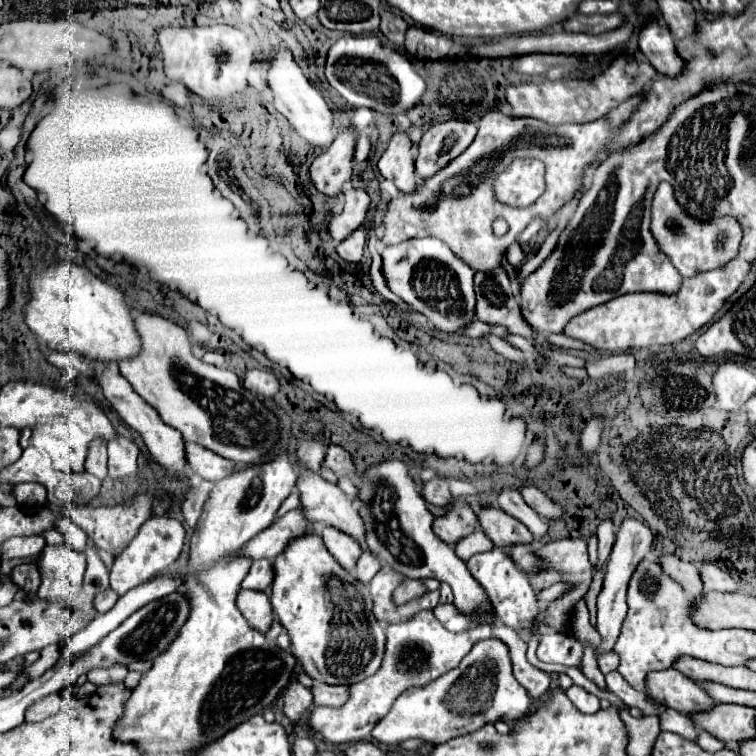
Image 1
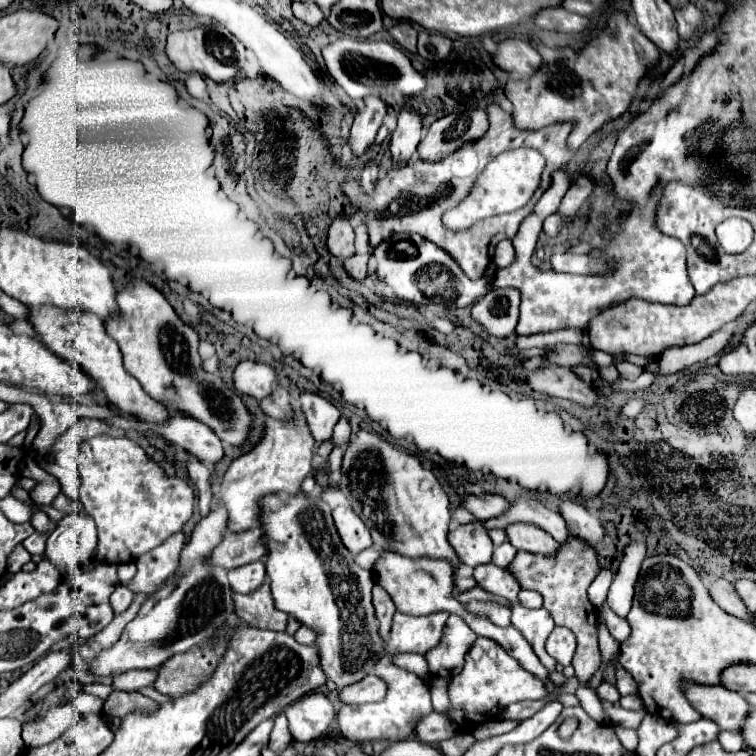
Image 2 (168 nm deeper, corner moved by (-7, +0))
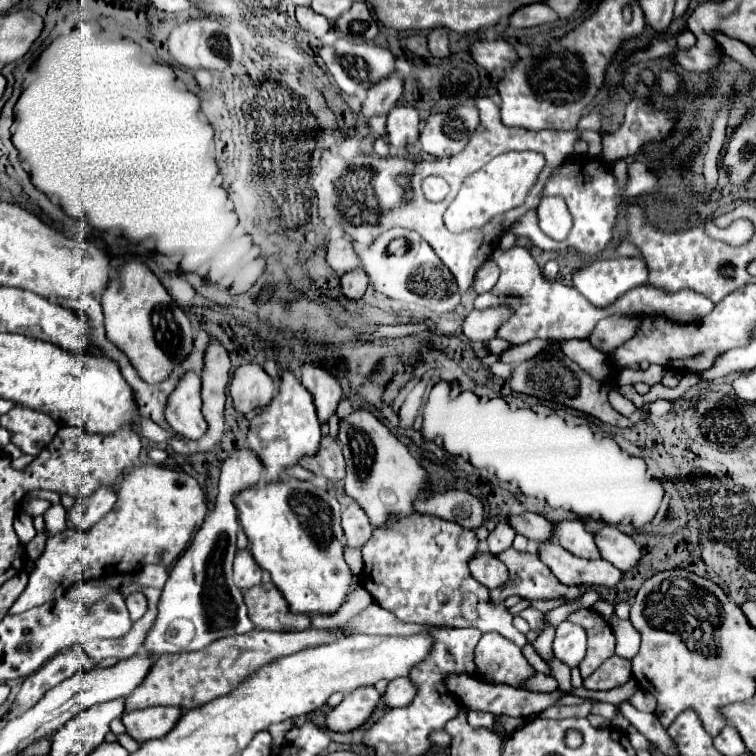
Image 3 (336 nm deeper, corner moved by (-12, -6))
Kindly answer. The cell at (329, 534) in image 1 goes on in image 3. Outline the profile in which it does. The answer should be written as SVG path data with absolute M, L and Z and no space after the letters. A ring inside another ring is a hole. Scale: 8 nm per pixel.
M356 502L346 506L346 510L342 512L342 528L346 534L348 546L360 548L372 536L370 520L368 520L366 512Z

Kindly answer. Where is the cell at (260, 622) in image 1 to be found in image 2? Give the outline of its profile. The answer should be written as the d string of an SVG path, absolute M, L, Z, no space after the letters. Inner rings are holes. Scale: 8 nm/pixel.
M265 582L251 594L235 594L235 612L247 624L257 624L265 630L285 630L287 614L279 612L271 600L271 588Z

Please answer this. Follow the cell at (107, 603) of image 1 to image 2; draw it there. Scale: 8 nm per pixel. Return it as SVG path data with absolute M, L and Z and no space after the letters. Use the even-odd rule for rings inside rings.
M117 586L115 592L111 594L111 608L115 614L125 612L131 606L131 602L133 602L133 592L125 586Z

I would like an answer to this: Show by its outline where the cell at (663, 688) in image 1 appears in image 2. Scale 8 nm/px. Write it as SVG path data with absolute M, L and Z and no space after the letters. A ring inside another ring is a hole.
M683 682L683 694L689 704L705 718L713 720L719 728L737 732L751 710L749 704L743 700L741 694L723 688L721 684L697 684L697 682Z

